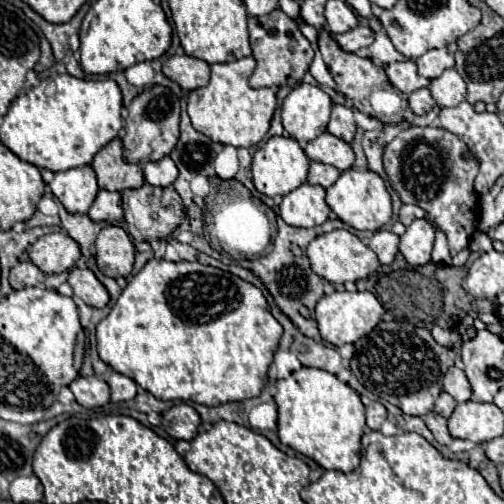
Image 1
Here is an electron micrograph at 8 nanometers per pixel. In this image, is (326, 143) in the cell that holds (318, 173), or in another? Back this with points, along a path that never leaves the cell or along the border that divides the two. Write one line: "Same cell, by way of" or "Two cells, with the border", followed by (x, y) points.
Two cells, with the border (310, 161), (332, 164), (333, 166), (336, 166), (340, 171), (342, 171)

